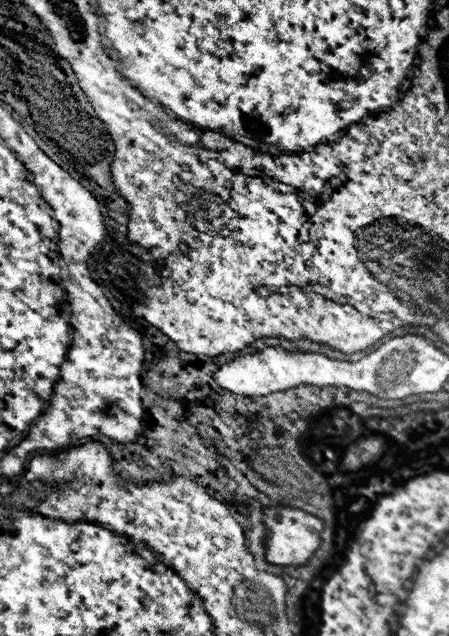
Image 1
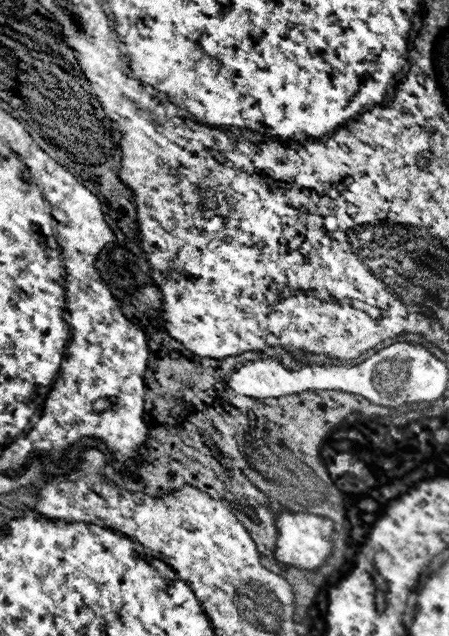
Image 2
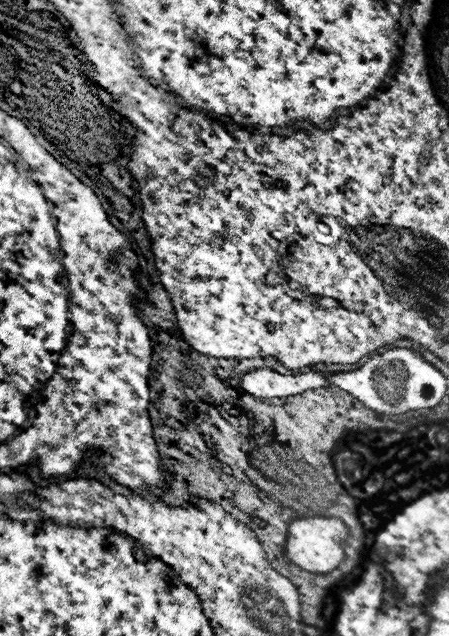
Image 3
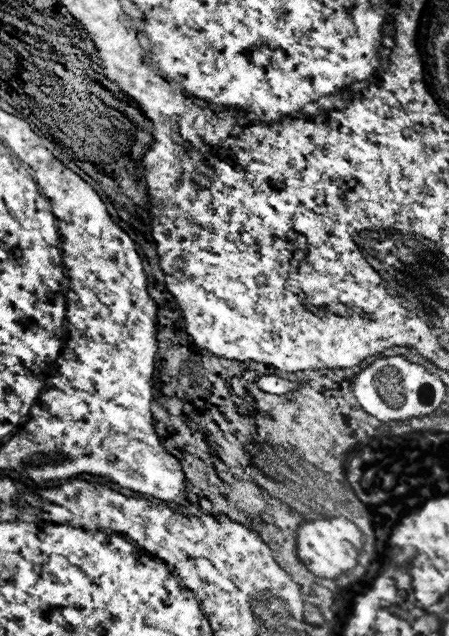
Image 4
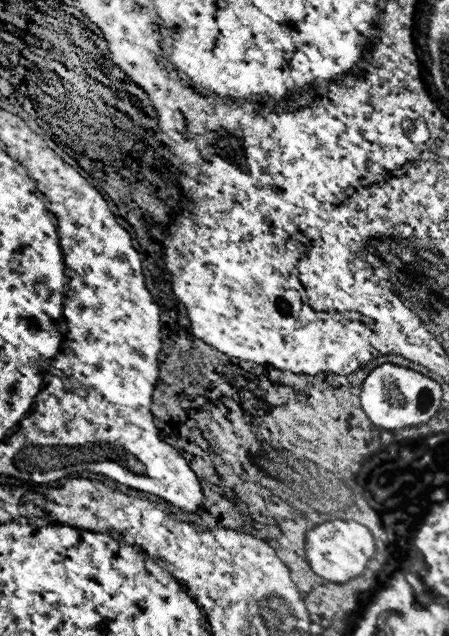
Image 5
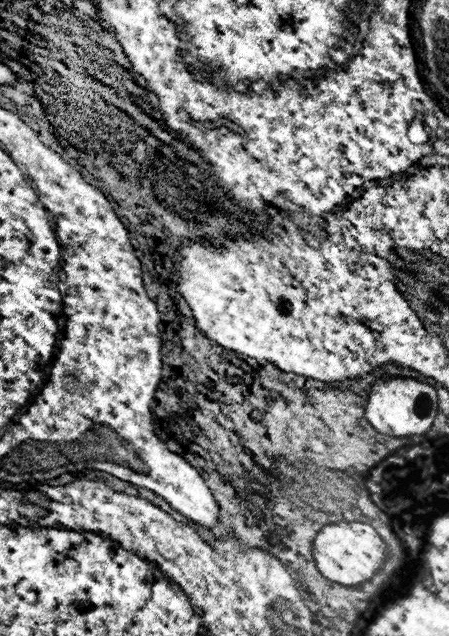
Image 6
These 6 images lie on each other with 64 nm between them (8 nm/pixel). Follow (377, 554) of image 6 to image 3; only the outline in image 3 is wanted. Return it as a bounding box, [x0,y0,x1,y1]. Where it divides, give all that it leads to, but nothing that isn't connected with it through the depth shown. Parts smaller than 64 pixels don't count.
[288,518,348,574]

